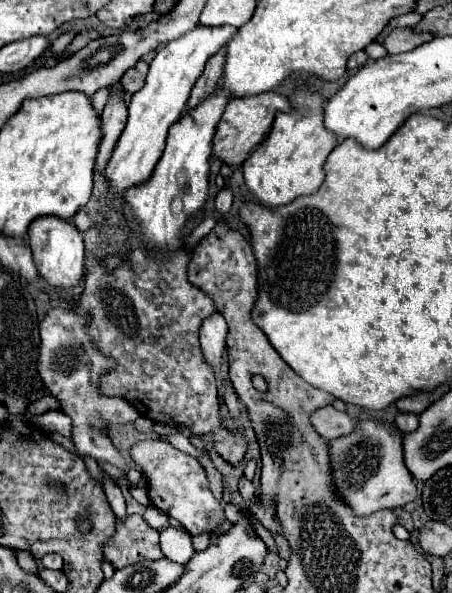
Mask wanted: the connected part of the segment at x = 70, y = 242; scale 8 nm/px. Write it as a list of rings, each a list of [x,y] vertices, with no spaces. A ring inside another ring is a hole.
[[[45,217],[43,221],[35,221],[29,233],[29,247],[33,251],[33,259],[39,275],[53,287],[73,289],[81,283],[83,271],[83,237],[73,223],[59,221],[57,217]]]

